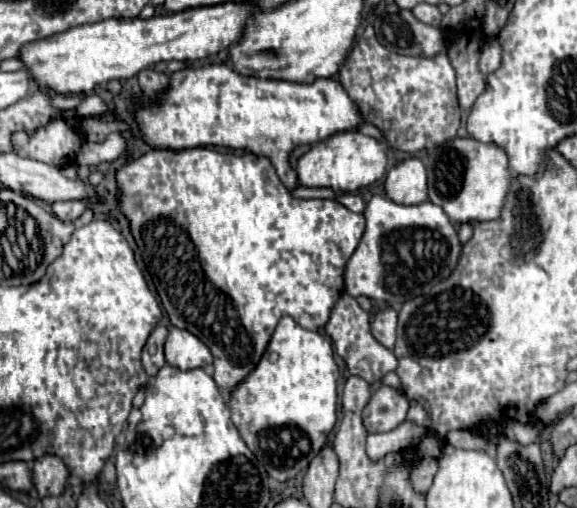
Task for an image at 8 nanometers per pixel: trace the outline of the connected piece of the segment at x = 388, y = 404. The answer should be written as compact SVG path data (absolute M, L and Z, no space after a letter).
M381 384L363 410L363 424L369 434L393 430L407 418L409 402L397 388Z

